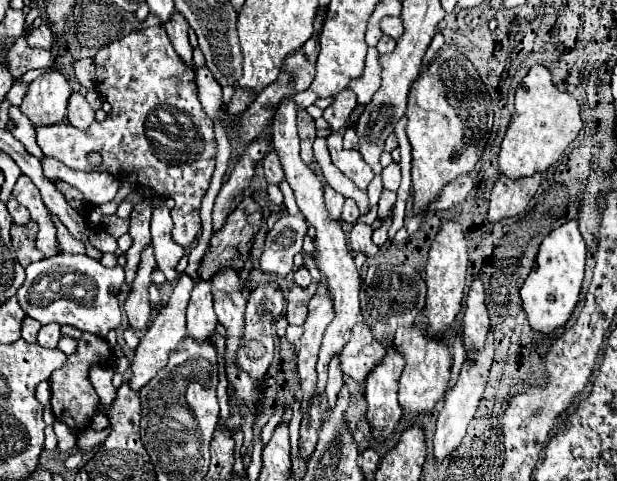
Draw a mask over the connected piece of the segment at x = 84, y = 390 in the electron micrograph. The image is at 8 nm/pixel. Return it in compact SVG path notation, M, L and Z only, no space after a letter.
M85 332L79 338L77 352L71 354L67 360L69 362L63 368L59 368L51 374L51 380L49 380L49 384L51 384L51 406L53 406L53 416L59 422L71 426L73 430L81 430L83 424L91 422L93 416L97 414L97 402L99 402L99 396L97 396L97 392L89 380L89 370L95 364L111 366L115 362L115 356L113 356L111 346L105 338L99 338L95 334Z

